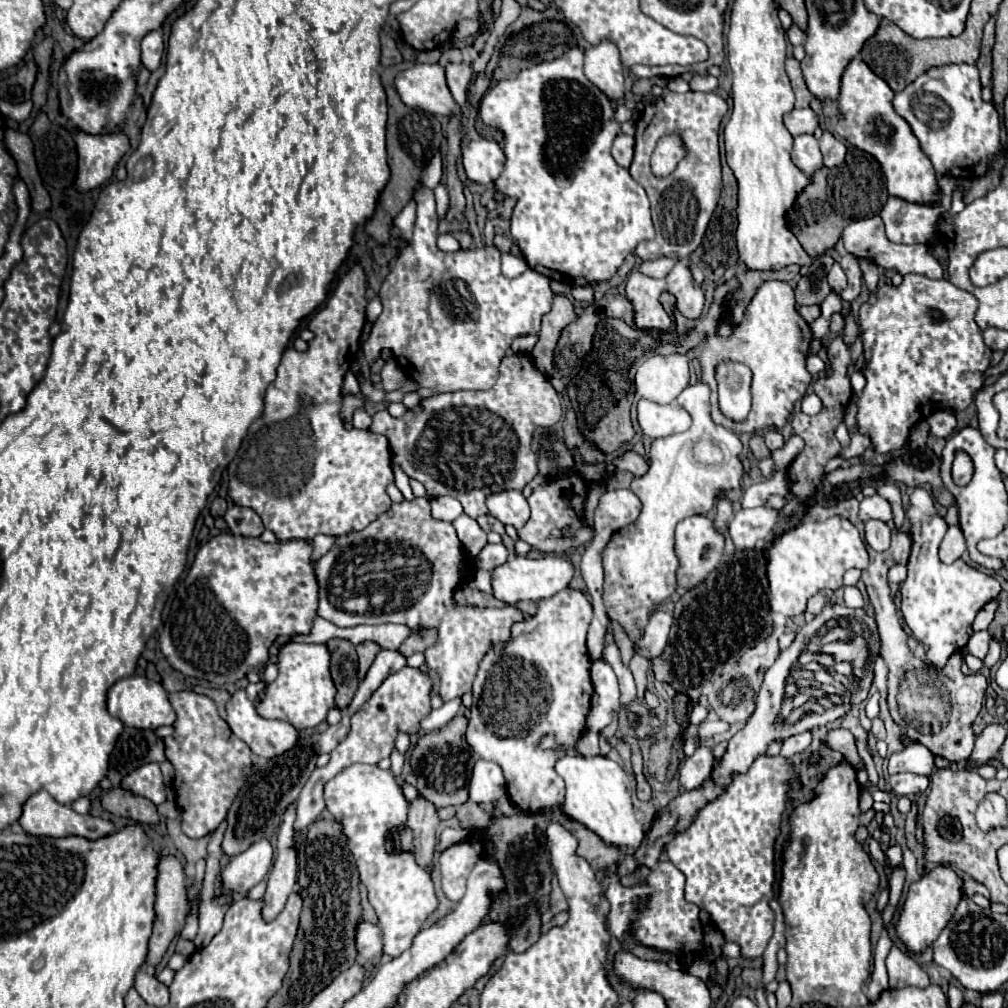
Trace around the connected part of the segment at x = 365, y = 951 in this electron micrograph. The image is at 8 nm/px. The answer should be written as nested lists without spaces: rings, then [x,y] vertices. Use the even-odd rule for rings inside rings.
[[[361,919],[355,929],[355,943],[359,959],[381,959],[383,957],[383,931],[377,923]]]

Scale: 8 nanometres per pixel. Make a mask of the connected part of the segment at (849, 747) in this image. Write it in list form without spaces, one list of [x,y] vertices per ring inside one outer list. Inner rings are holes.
[[[833,729],[829,731],[827,735],[827,741],[825,741],[827,747],[839,751],[845,755],[845,759],[855,767],[855,769],[863,769],[863,761],[857,753],[857,743],[855,743],[855,737],[847,731],[847,729]]]

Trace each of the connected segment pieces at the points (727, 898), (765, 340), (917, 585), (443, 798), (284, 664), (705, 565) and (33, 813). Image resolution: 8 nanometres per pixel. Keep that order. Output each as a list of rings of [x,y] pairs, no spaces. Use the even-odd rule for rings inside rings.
[[[757,757],[745,775],[735,775],[733,781],[725,787],[725,793],[713,803],[705,805],[697,813],[691,827],[679,833],[665,847],[671,863],[687,877],[685,899],[699,909],[705,909],[711,915],[713,923],[719,927],[719,931],[723,931],[725,939],[739,943],[741,955],[749,959],[761,957],[773,935],[773,911],[769,907],[775,883],[773,843],[779,833],[779,817],[785,809],[785,793],[789,789],[787,781],[791,777],[793,771],[785,757]]]
[[[767,281],[763,283],[755,297],[751,299],[743,321],[735,327],[735,333],[727,339],[723,337],[707,337],[703,353],[699,357],[703,381],[711,385],[711,417],[717,425],[731,429],[735,433],[757,433],[761,429],[783,429],[793,413],[795,401],[799,401],[809,383],[811,375],[805,369],[805,359],[811,343],[811,329],[805,319],[795,309],[795,297],[789,283],[783,281]],[[721,361],[737,361],[745,363],[753,371],[753,405],[747,421],[733,423],[719,413],[717,407],[717,383],[715,383],[715,367]]]
[[[917,487],[911,493],[907,515],[911,521],[909,533],[913,547],[907,563],[909,573],[901,585],[901,613],[905,623],[913,631],[913,637],[925,645],[927,659],[935,667],[943,667],[955,651],[967,645],[973,633],[975,615],[985,603],[1001,593],[1001,585],[995,577],[971,567],[963,559],[951,565],[939,561],[937,549],[947,531],[947,523],[937,515],[933,497],[925,489]]]
[[[457,715],[449,725],[425,733],[411,753],[411,767],[417,773],[417,791],[437,809],[447,805],[459,807],[467,801],[467,785],[477,755],[467,745],[465,731],[467,731],[467,719],[463,715]]]
[[[289,641],[279,653],[279,677],[267,685],[265,697],[255,703],[255,709],[265,719],[283,719],[297,729],[317,727],[325,721],[327,711],[335,707],[335,685],[329,673],[329,651],[317,643]]]
[[[693,515],[683,519],[677,529],[675,529],[675,553],[679,559],[679,569],[677,569],[677,587],[691,589],[703,583],[715,567],[719,567],[721,557],[725,549],[725,537],[713,527],[713,519],[705,515]]]
[[[37,791],[23,803],[19,825],[23,827],[23,831],[27,831],[31,835],[47,835],[47,837],[81,835],[81,837],[87,837],[87,839],[99,839],[99,837],[111,835],[115,831],[111,821],[105,821],[101,817],[93,817],[93,815],[79,815],[69,805],[57,803],[47,791]]]

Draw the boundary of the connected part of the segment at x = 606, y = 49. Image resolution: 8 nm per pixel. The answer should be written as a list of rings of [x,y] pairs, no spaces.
[[[603,41],[585,49],[585,75],[611,101],[623,101],[623,67],[613,43]]]

